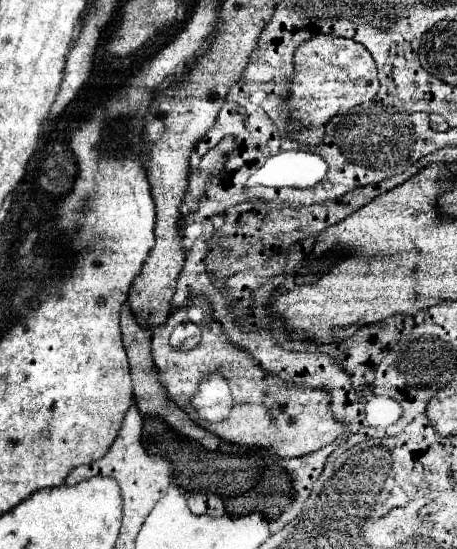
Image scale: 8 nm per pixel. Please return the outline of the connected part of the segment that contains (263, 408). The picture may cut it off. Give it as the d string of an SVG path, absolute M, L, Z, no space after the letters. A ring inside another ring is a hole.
M194 298L190 306L178 308L174 314L170 314L164 326L154 328L152 336L154 366L158 370L160 382L164 384L170 402L176 402L176 406L188 412L192 420L196 420L204 430L216 434L218 438L238 446L266 448L278 458L298 458L310 454L334 442L342 434L344 426L334 420L330 410L330 396L324 390L310 390L284 384L280 378L262 372L262 368L258 368L256 362L244 350L228 342L228 336L224 334L222 326L210 318L210 312L212 308L204 298ZM182 322L198 324L202 330L200 344L188 352L178 352L168 344L174 326ZM214 372L222 374L228 380L234 396L234 408L226 420L218 424L208 424L194 416L190 400L196 388L200 386L200 378L206 378Z

